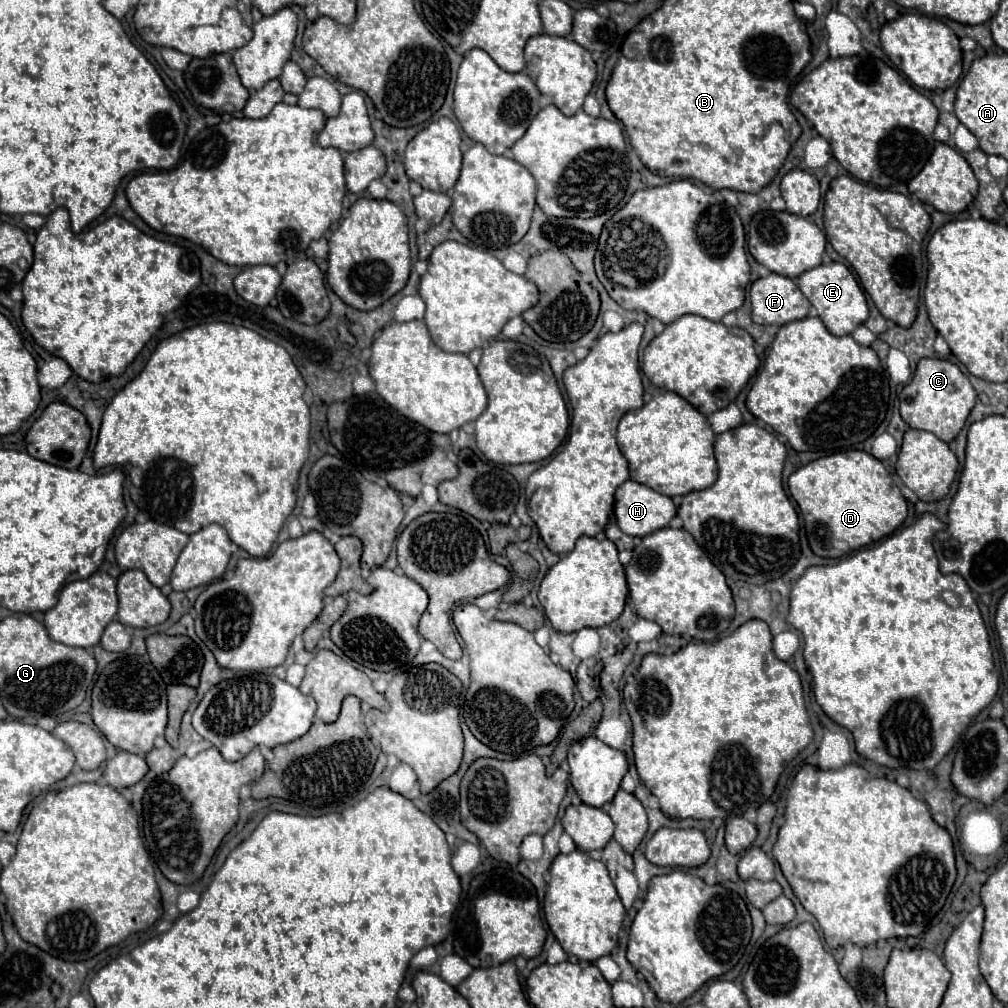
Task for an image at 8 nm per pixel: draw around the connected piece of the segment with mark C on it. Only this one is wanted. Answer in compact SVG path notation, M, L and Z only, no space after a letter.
M921 358L913 380L899 396L903 420L911 428L933 432L943 442L951 442L961 432L971 408L975 406L975 400L977 394L969 378L959 370L959 366L941 358Z

